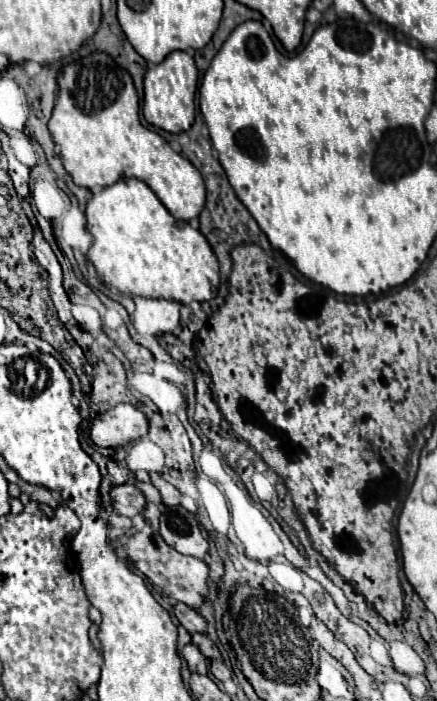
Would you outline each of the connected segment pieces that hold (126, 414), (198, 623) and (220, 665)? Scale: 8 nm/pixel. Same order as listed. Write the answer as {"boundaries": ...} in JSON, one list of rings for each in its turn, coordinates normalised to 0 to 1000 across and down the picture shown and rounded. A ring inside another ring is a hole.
{"boundaries":[[[[270,576],[211,599],[206,625],[233,639],[275,639],[339,619],[339,596],[302,576]]],[[[407,859],[403,867],[398,867],[398,873],[403,873],[403,882],[412,884],[412,890],[416,890],[435,904],[444,904],[444,902],[471,902],[471,884],[467,884],[467,879],[458,879],[444,867]]],[[[485,942],[485,947],[481,947],[481,956],[485,956],[485,961],[499,967],[499,970],[526,970],[531,967],[531,959],[517,953],[517,947],[513,944],[503,944],[503,942]]]]}

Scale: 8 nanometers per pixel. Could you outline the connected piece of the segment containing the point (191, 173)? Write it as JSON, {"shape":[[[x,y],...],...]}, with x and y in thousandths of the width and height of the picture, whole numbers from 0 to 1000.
{"shape":[[[211,74],[188,86],[151,91],[142,97],[142,106],[133,108],[133,140],[110,174],[124,203],[137,208],[146,240],[160,245],[178,265],[197,268],[252,265],[279,251],[334,257],[334,262],[343,262],[343,268],[362,274],[362,282],[371,285],[371,291],[380,291],[380,297],[389,297],[389,302],[398,302],[398,308],[416,308],[416,314],[449,311],[462,302],[462,291],[471,282],[471,268],[458,245],[435,234],[435,228],[398,217],[362,188],[320,177],[316,154],[316,134],[297,103],[270,94],[252,77]]]}

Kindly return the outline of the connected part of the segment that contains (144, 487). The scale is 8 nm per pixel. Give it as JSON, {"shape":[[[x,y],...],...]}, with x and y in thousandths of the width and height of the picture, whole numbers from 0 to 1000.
{"shape":[[[311,688],[311,693],[330,702],[330,708],[343,713],[343,716],[352,716],[352,719],[371,719],[371,708],[366,708],[366,702],[348,693],[348,690],[330,690],[330,688]]]}

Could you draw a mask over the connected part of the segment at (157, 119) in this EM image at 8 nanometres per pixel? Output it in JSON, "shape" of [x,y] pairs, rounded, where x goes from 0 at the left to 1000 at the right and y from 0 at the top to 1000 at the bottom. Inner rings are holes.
{"shape":[[[403,71],[380,80],[375,88],[348,94],[330,108],[330,151],[325,163],[339,177],[380,188],[426,188],[449,165],[449,128],[453,128],[453,97],[430,74]]]}

